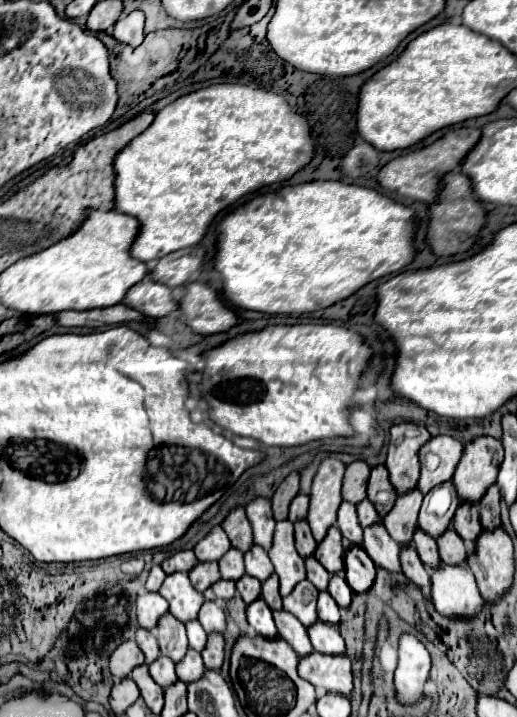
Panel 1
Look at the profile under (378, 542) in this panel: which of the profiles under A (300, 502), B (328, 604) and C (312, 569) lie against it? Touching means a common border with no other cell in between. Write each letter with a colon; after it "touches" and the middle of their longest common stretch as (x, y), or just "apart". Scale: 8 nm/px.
A: apart
B: apart
C: apart

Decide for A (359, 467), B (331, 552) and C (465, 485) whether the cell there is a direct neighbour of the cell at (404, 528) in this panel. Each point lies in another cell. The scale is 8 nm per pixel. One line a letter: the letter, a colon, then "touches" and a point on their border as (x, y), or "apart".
A: apart
B: apart
C: apart

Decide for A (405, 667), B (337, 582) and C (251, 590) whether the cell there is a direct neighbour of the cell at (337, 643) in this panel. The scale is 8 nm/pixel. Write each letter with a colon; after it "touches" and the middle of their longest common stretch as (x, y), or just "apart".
A: apart
B: apart
C: apart

